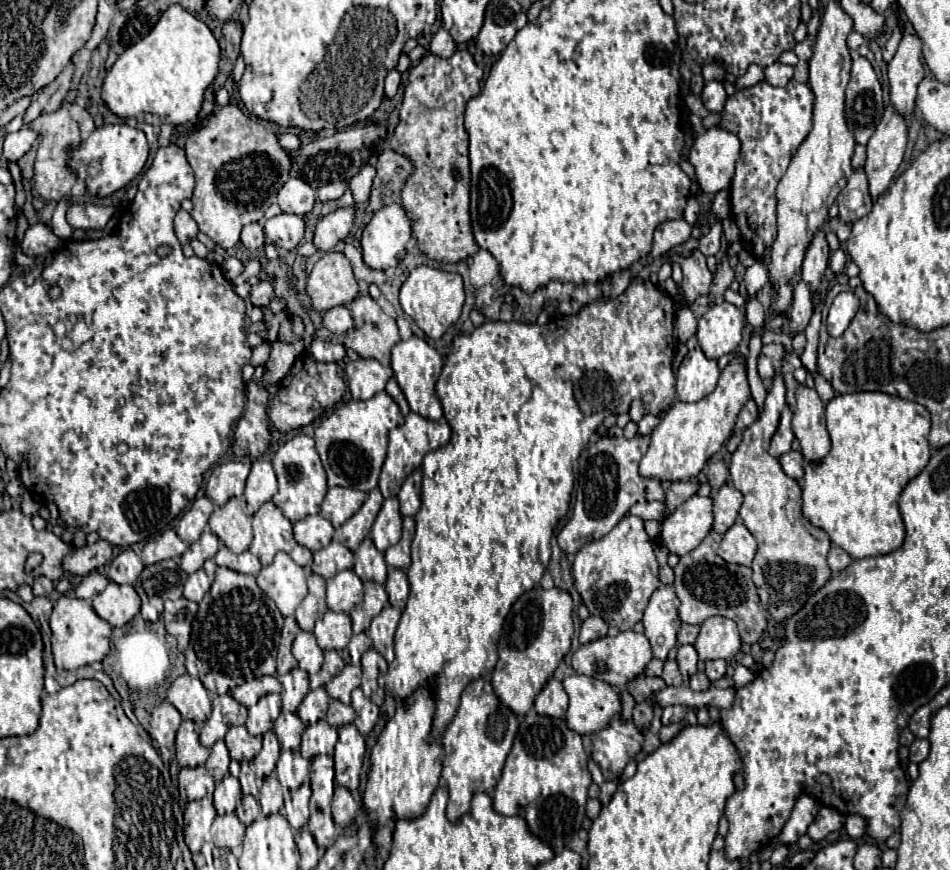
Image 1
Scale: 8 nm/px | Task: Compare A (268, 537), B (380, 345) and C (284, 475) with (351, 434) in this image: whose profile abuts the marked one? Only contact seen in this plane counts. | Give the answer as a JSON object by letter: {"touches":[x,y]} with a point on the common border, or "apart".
{"A":"apart","B":"apart","C":{"touches":[320,461]}}

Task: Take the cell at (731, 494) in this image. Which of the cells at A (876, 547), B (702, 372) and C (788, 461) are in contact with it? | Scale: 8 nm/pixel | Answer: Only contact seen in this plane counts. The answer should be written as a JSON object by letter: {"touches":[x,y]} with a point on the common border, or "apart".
{"A":"apart","B":"apart","C":"apart"}

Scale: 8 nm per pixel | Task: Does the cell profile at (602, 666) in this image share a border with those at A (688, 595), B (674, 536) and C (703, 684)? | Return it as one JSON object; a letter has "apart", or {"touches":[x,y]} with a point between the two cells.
{"A":"apart","B":"apart","C":"apart"}

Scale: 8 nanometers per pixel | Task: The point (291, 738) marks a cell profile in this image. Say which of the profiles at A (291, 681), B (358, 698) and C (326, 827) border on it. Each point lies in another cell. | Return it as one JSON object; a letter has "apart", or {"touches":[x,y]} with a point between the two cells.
{"A":{"touches":[288,710]},"B":"apart","C":"apart"}

